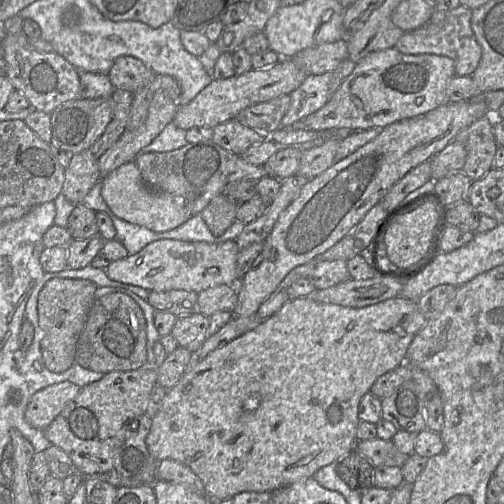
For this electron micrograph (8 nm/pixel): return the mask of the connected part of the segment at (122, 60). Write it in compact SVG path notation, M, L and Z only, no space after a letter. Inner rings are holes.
M120 56L114 61L107 76L115 88L134 94L148 86L156 74L138 58Z

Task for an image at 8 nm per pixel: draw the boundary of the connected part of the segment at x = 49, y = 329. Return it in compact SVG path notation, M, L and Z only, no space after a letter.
M52 278L38 296L38 325L43 331L41 354L45 367L53 373L69 369L75 362L78 338L84 328L88 311L98 286L86 279Z

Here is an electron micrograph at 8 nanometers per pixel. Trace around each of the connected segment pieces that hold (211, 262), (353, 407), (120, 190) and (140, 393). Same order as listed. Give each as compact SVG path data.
M159 239L147 244L136 254L112 262L104 270L112 280L140 286L148 291L186 290L199 293L218 285L237 287L239 251L235 240L208 243Z
M401 295L361 308L322 303L308 296L288 300L256 328L213 350L194 367L186 370L179 382L167 390L160 410L152 418L146 438L147 448L157 461L173 459L187 465L202 481L206 496L214 502L229 499L241 492L274 491L312 477L320 468L336 463L355 449L360 422L358 408L362 397L369 392L378 377L406 363L406 352L427 321L417 302Z
M135 161L124 163L112 172L102 176L99 184L101 185L103 199L117 217L146 227L154 232L160 233L172 230L192 216L186 209L181 197L148 187L144 183Z
M145 366L133 371L114 371L80 389L60 414L44 430L51 445L63 450L82 475L96 475L114 469L116 459L127 439L127 430L137 430L138 417L146 413L153 388L157 385L157 368Z

